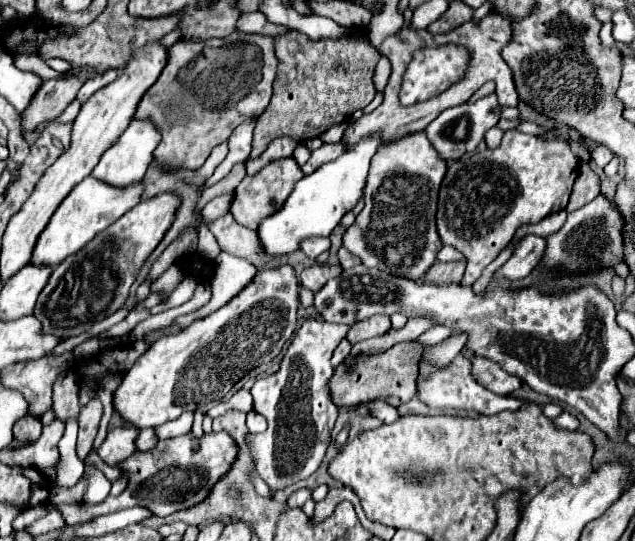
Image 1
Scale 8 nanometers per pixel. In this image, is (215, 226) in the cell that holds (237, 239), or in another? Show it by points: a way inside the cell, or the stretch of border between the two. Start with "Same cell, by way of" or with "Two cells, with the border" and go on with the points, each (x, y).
Same cell, by way of (225, 236)

